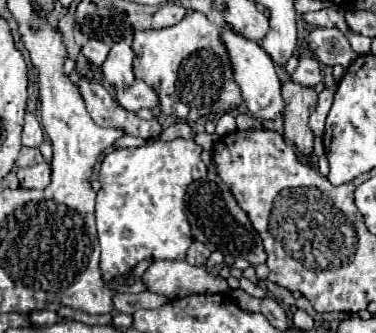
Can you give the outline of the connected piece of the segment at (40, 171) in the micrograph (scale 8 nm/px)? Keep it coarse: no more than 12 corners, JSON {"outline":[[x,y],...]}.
{"outline":[[50,164],[20,168],[22,188],[46,188]]}

